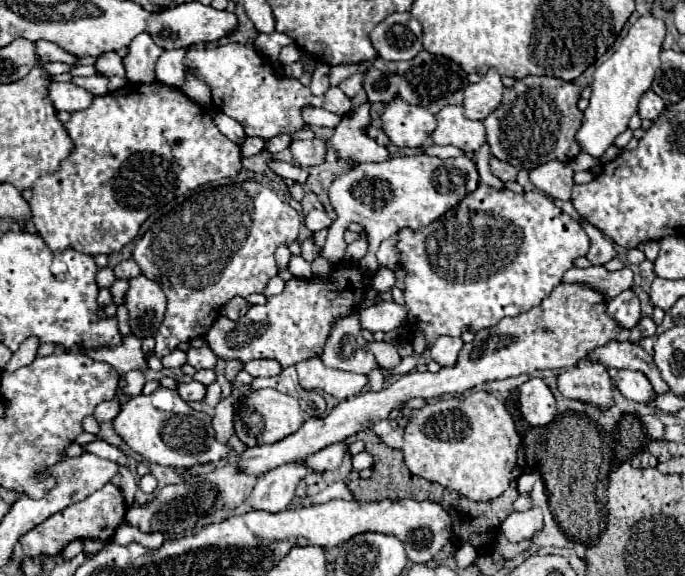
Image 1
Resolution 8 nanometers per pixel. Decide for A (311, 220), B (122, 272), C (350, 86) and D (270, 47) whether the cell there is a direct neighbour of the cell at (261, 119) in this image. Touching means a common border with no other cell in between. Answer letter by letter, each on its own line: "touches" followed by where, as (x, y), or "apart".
A: apart
B: apart
C: touches (344, 93)
D: touches (262, 55)

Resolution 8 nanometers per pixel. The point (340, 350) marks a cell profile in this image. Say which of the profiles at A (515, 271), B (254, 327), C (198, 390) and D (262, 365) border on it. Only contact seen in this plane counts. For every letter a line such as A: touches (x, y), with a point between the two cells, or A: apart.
A: touches (359, 320)
B: touches (331, 330)
C: apart
D: apart

